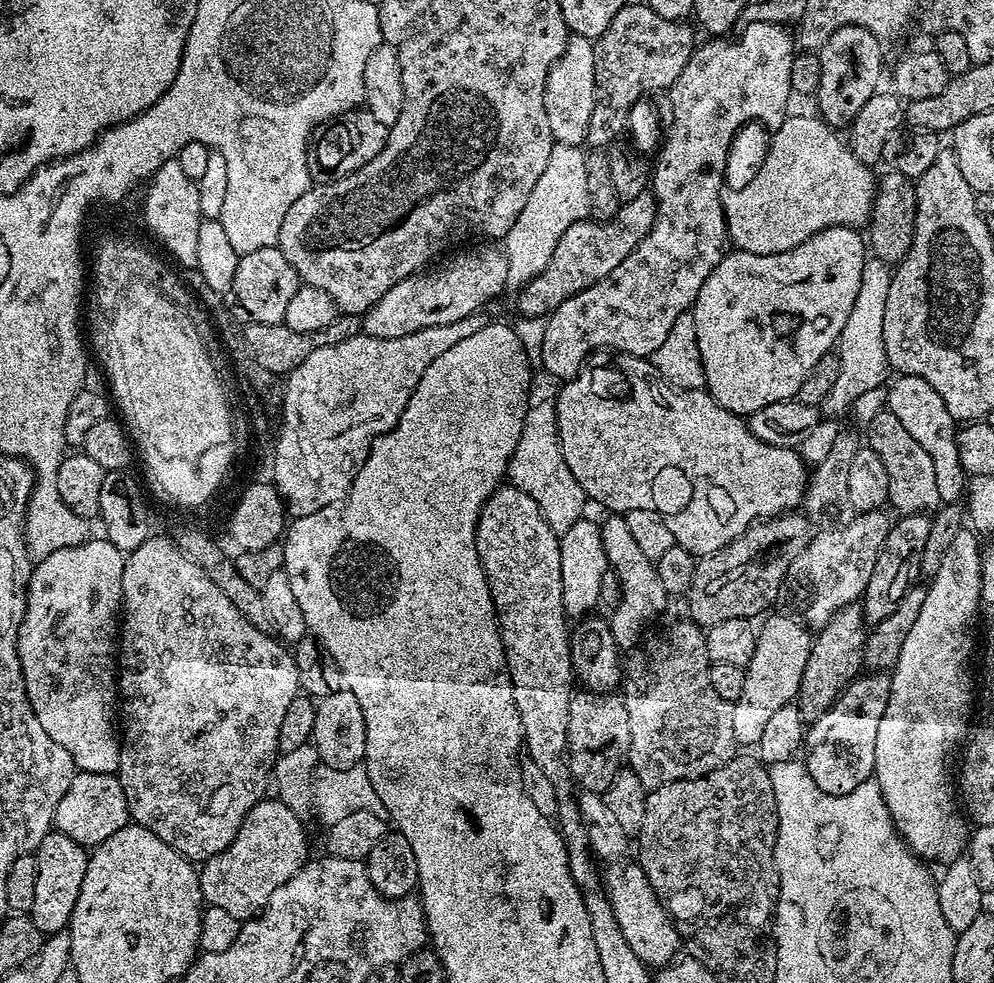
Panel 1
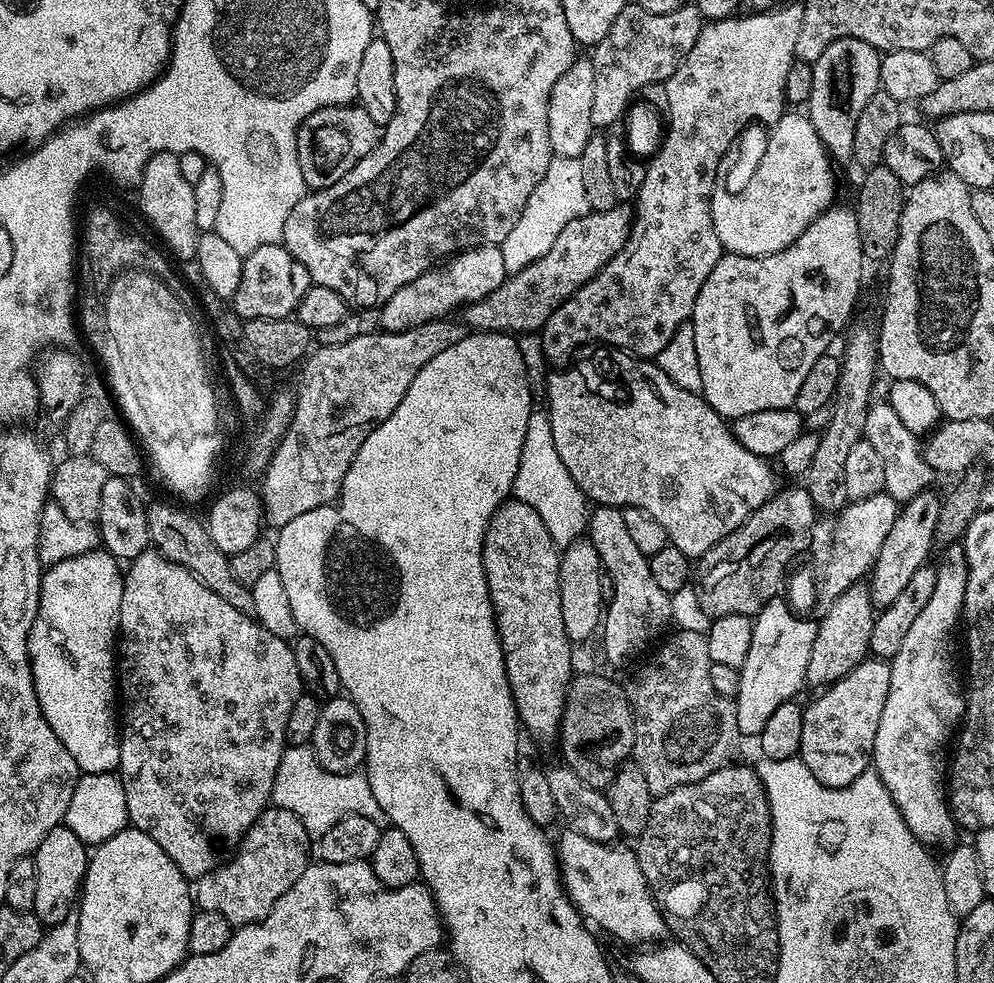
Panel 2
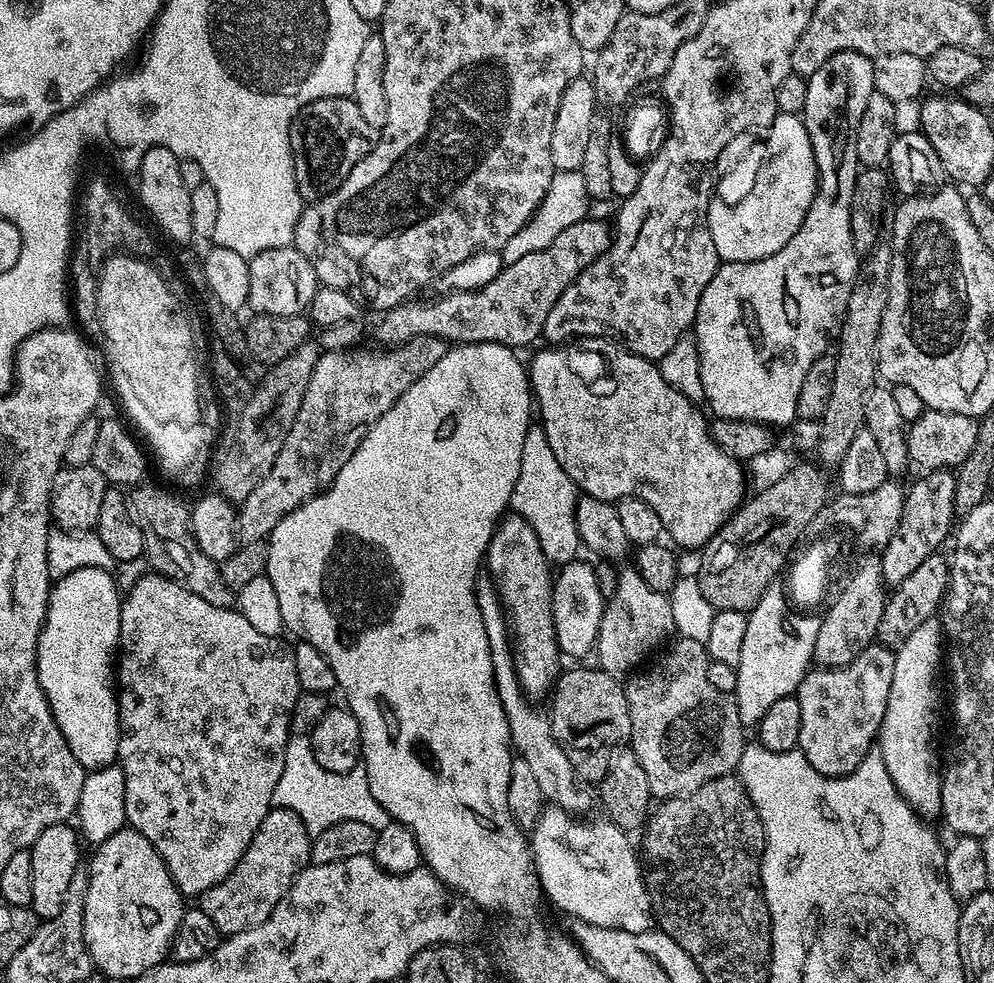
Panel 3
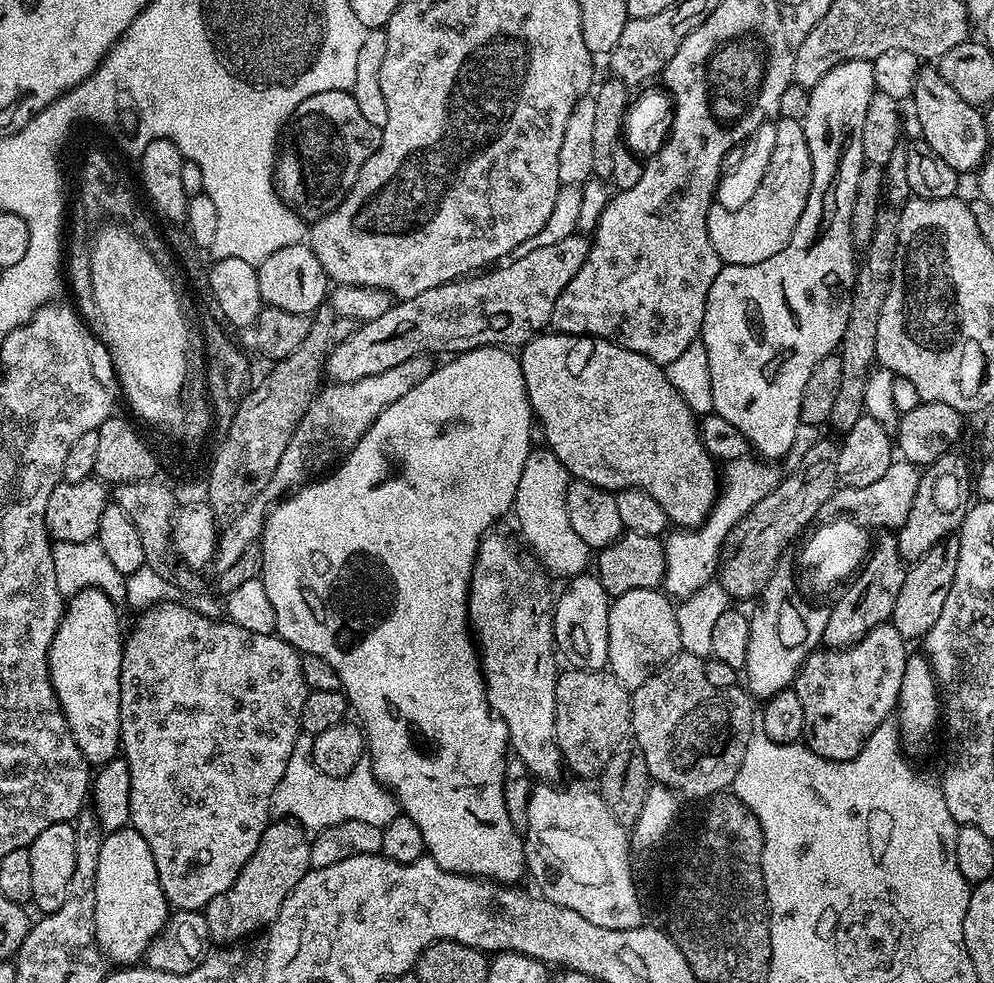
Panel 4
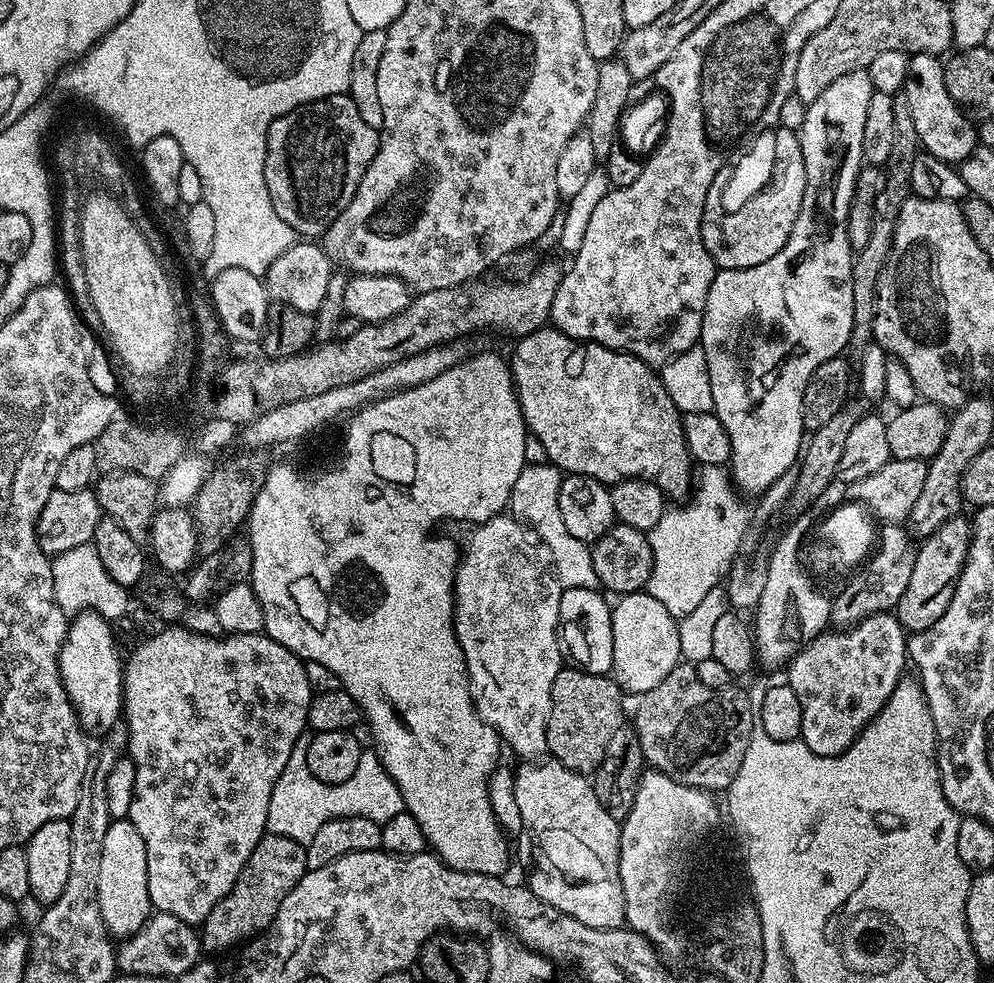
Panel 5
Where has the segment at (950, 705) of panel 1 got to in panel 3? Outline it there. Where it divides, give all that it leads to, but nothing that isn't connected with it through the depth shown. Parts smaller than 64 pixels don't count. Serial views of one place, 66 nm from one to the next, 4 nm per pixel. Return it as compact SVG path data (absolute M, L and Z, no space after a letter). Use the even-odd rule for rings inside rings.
M933 618L922 622L906 642L895 649L894 682L890 682L890 698L886 698L886 714L878 737L878 751L890 770L890 778L902 798L922 818L940 816L942 806L942 756L936 753L936 731L940 728L940 672L942 676L942 624Z

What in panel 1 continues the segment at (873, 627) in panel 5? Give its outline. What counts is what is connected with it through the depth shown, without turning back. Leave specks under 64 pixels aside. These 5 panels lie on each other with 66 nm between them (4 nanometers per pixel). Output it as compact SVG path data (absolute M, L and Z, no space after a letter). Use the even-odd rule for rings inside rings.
M869 671L861 674L837 698L834 706L826 710L826 714L807 725L806 751L802 763L808 767L810 778L818 782L818 790L841 796L850 794L850 790L858 790L862 782L873 779L876 771L874 746L878 746L878 722L882 722L882 714L886 714L886 702L890 702L891 689L892 677L888 672Z

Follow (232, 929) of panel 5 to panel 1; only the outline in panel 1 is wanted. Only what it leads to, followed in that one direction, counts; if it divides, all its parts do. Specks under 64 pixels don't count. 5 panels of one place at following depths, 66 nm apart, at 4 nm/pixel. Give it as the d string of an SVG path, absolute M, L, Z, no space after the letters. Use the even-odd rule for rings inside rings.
M265 798L256 803L246 814L234 842L199 865L200 885L207 907L218 907L232 914L238 921L259 916L274 898L278 886L286 886L294 874L309 859L308 836L304 833L301 817L279 798Z

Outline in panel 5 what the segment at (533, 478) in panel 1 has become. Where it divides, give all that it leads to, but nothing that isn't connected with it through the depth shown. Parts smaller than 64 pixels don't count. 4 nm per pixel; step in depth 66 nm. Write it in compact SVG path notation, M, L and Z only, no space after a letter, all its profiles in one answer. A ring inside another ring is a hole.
M525 463L522 474L518 474L518 482L512 487L510 512L515 519L522 524L527 524L535 532L536 537L544 543L548 549L548 558L552 562L552 570L556 574L556 580L561 589L566 588L600 588L598 578L594 574L594 562L592 561L592 549L583 544L570 530L566 530L566 524L562 522L562 516L558 510L558 490L562 473L555 464Z

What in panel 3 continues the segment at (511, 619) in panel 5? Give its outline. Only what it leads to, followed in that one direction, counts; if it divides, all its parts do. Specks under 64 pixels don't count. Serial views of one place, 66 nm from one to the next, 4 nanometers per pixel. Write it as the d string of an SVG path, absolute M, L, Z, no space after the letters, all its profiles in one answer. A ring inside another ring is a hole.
M488 582L477 583L476 601L478 610L482 610L482 622L486 626L486 638L490 642L496 697L506 710L513 749L530 766L531 773L541 786L542 794L549 805L566 810L577 818L587 817L591 813L588 811L594 806L597 807L597 789L589 781L581 778L578 770L574 770L574 766L570 766L570 758L566 758L566 750L562 750L562 746L558 746L558 742L554 738L551 719L545 713L543 716L532 705L535 703L522 690L516 673L508 621L504 615L504 606L500 603L500 597L496 595L495 587Z

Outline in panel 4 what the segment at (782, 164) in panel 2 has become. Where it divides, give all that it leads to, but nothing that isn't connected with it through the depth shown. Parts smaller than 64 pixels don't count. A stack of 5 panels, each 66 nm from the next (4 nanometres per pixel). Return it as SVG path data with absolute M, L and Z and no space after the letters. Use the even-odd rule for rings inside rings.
M780 118L775 123L774 152L754 196L733 212L723 209L717 202L708 211L708 237L724 264L766 262L770 254L778 254L778 250L790 242L790 234L798 228L798 218L802 218L812 181L812 152L804 141L801 121Z

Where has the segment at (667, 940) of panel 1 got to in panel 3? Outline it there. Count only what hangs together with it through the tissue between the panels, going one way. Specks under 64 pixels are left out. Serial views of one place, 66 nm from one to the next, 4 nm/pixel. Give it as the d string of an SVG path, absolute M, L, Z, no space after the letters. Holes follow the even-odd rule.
M555 806L545 807L537 824L530 829L530 843L532 845L532 857L536 863L536 873L540 879L540 891L545 897L548 896L564 912L569 912L569 917L581 920L587 924L593 924L595 928L613 928L614 930L626 930L627 932L646 932L653 927L654 913L652 910L652 898L648 895L648 885L646 883L645 873L642 871L642 860L632 849L629 833L624 832L621 828L616 827L611 820L601 818L601 820L592 820L593 818L577 818L566 810Z

